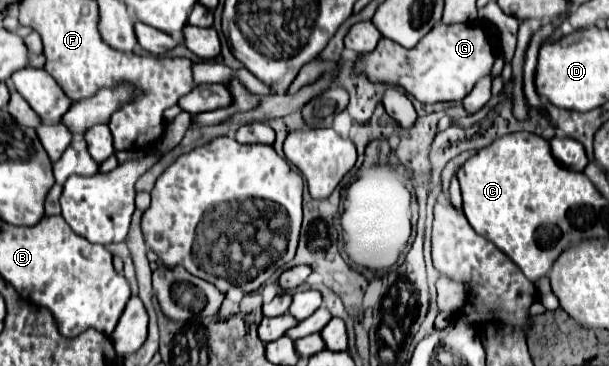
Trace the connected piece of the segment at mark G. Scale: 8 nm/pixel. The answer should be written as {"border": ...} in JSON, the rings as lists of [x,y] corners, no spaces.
{"border":[[[437,23],[421,43],[413,49],[403,49],[395,41],[381,39],[377,49],[369,55],[361,55],[357,71],[365,73],[375,83],[397,85],[411,93],[421,103],[437,103],[437,101],[461,101],[493,67],[493,43],[489,39],[489,31],[477,23],[473,25],[445,25]]]}

